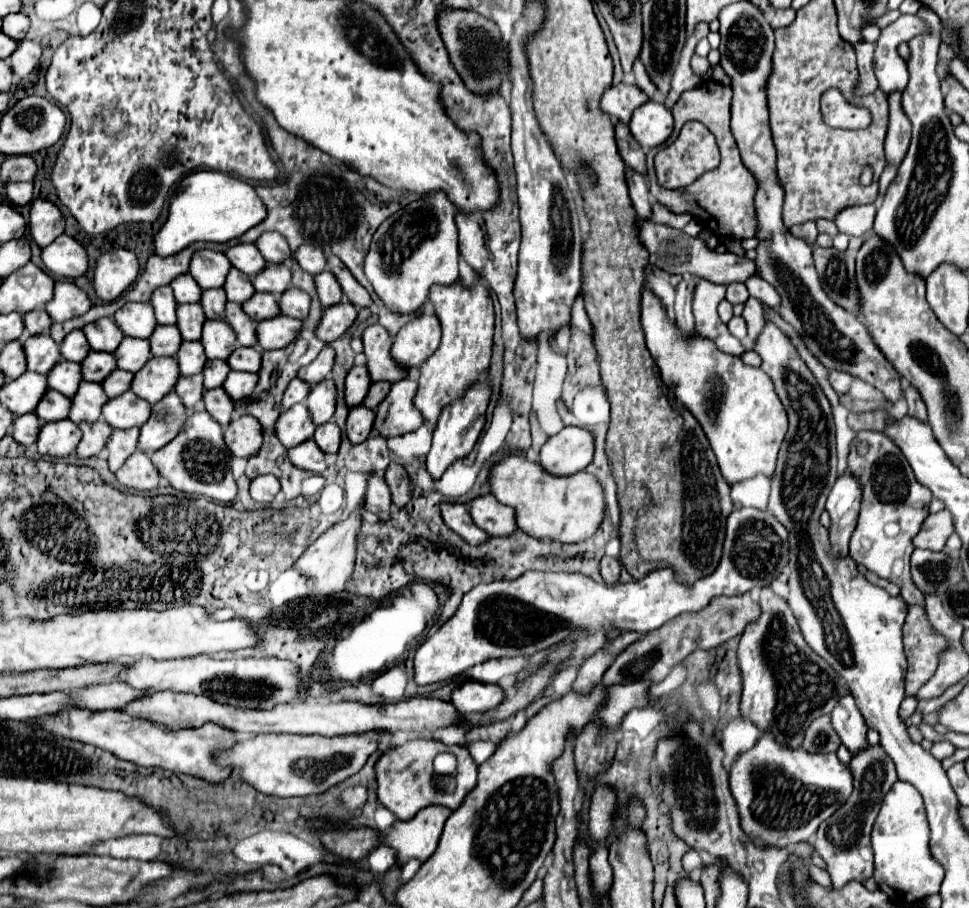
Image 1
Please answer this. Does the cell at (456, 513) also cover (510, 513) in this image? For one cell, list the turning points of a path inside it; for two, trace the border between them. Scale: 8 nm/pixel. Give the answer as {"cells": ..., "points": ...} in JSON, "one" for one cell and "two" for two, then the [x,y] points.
{"cells":"two","points":[[467,504],[472,520],[474,520],[474,522],[480,528],[483,528],[491,537]]}

